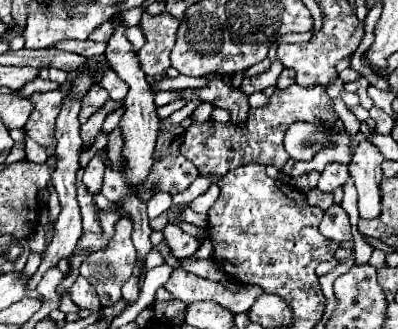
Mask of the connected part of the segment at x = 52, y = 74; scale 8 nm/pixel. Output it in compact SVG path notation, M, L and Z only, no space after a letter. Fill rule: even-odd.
M42 68L40 70L40 78L42 80L52 80L52 82L58 82L58 84L64 84L68 80L68 74L64 70L58 70L58 68Z

